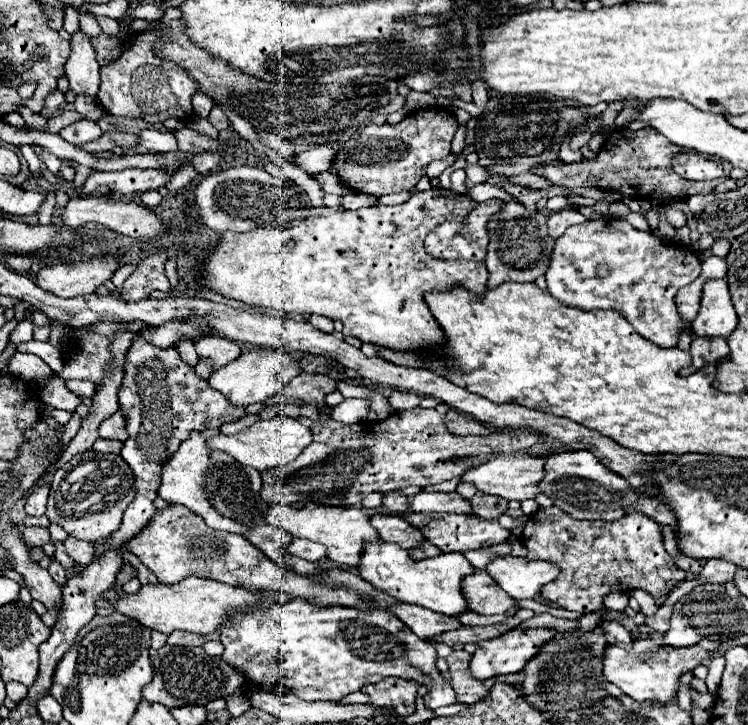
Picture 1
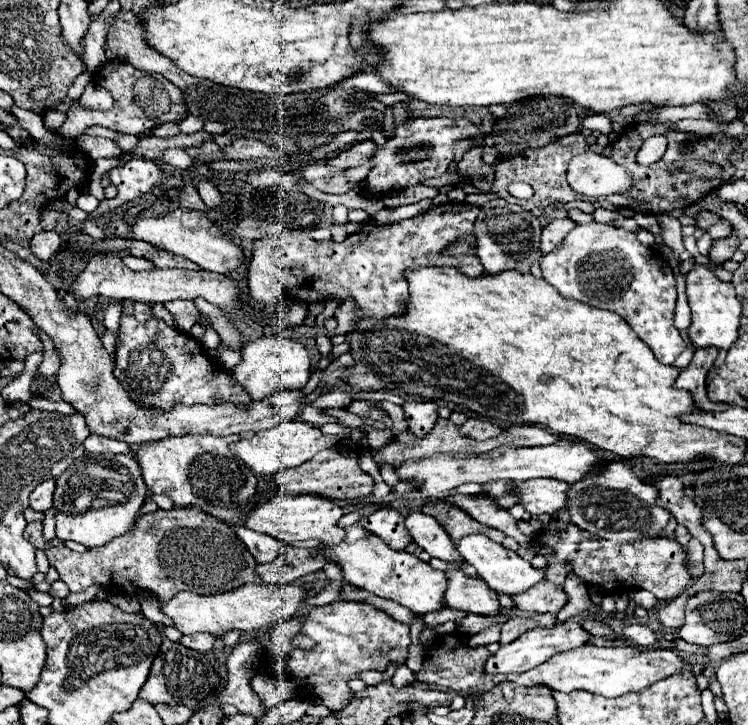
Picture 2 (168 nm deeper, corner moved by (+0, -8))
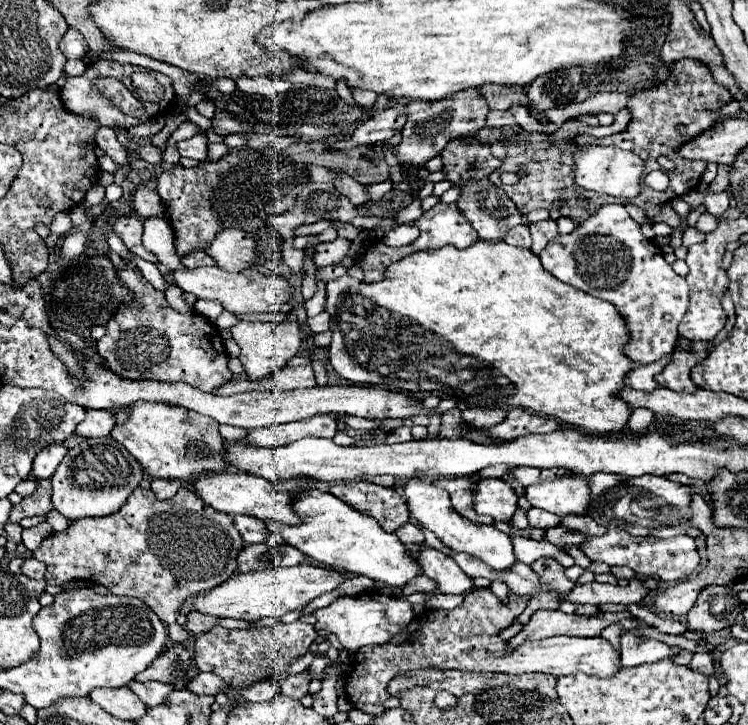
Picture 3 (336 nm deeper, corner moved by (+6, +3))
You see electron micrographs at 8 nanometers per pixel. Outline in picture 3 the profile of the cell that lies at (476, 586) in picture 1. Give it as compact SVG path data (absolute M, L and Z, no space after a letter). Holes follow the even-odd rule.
M422 545L418 565L424 575L428 575L430 579L440 583L438 589L442 593L460 595L460 593L468 593L472 589L472 579L458 567L458 563L452 557L444 555L442 551Z

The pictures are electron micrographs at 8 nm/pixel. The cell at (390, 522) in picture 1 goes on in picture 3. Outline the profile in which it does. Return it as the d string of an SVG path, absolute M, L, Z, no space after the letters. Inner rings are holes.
M348 481L348 483L338 483L330 487L330 493L342 499L344 503L348 503L350 507L354 507L356 511L374 517L380 523L380 527L386 529L388 533L394 533L400 525L408 523L408 509L406 509L404 497L392 487L378 487L372 481Z

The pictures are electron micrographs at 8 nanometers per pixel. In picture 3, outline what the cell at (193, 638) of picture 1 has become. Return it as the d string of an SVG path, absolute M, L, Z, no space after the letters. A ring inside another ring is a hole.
M192 609L192 611L188 613L186 631L194 633L194 635L202 635L202 633L210 631L212 627L216 627L216 623L218 623L218 621L220 621L220 619L218 619L218 617L214 617L214 615L204 615L204 613L200 613L200 611Z

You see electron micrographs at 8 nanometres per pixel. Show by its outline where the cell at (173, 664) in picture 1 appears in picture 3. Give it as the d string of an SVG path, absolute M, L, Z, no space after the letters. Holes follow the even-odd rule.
M168 643L164 653L142 673L136 675L136 681L160 681L160 683L172 683L176 689L186 689L186 681L192 677L192 653L178 645Z

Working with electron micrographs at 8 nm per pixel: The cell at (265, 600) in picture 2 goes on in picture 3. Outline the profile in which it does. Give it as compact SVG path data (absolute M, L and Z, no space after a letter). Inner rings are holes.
M298 565L298 567L274 567L262 573L244 573L232 575L222 585L206 591L204 595L196 597L194 609L202 613L210 613L216 617L234 617L246 621L258 621L264 617L282 617L290 611L302 611L312 599L320 597L322 593L334 591L346 575L338 569L314 567L314 565Z

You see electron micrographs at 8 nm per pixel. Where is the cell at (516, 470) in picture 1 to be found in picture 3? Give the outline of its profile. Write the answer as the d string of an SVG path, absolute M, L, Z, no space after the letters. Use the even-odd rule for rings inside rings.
M558 477L526 487L526 499L532 507L556 513L560 519L566 515L586 515L590 507L590 485L584 477Z

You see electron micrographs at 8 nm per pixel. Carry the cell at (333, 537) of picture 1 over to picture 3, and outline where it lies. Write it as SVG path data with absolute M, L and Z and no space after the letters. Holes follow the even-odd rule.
M204 473L198 479L194 479L194 493L208 503L210 507L214 507L216 511L224 511L228 515L250 515L250 517L258 517L262 521L268 519L276 519L282 523L296 523L298 517L292 511L292 497L294 493L298 493L300 489L308 487L306 479L290 479L284 481L282 485L274 485L262 477L254 477L248 473Z

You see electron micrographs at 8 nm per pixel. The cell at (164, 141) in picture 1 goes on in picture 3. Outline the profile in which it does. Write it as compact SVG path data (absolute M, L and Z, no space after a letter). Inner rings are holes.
M198 131L194 137L180 141L178 151L182 157L196 159L196 161L206 161L208 159L208 137L204 131Z

